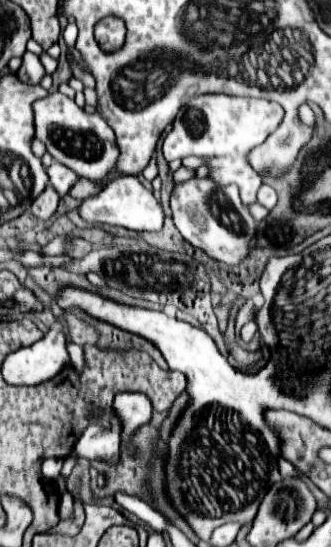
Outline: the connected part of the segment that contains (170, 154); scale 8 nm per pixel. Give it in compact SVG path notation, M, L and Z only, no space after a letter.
M203 94L195 96L185 112L177 114L171 132L163 140L163 154L167 162L185 156L203 156L211 166L211 178L219 184L237 184L243 204L255 202L261 186L261 176L247 164L247 152L277 130L283 120L283 108L265 98L241 98L225 94Z

